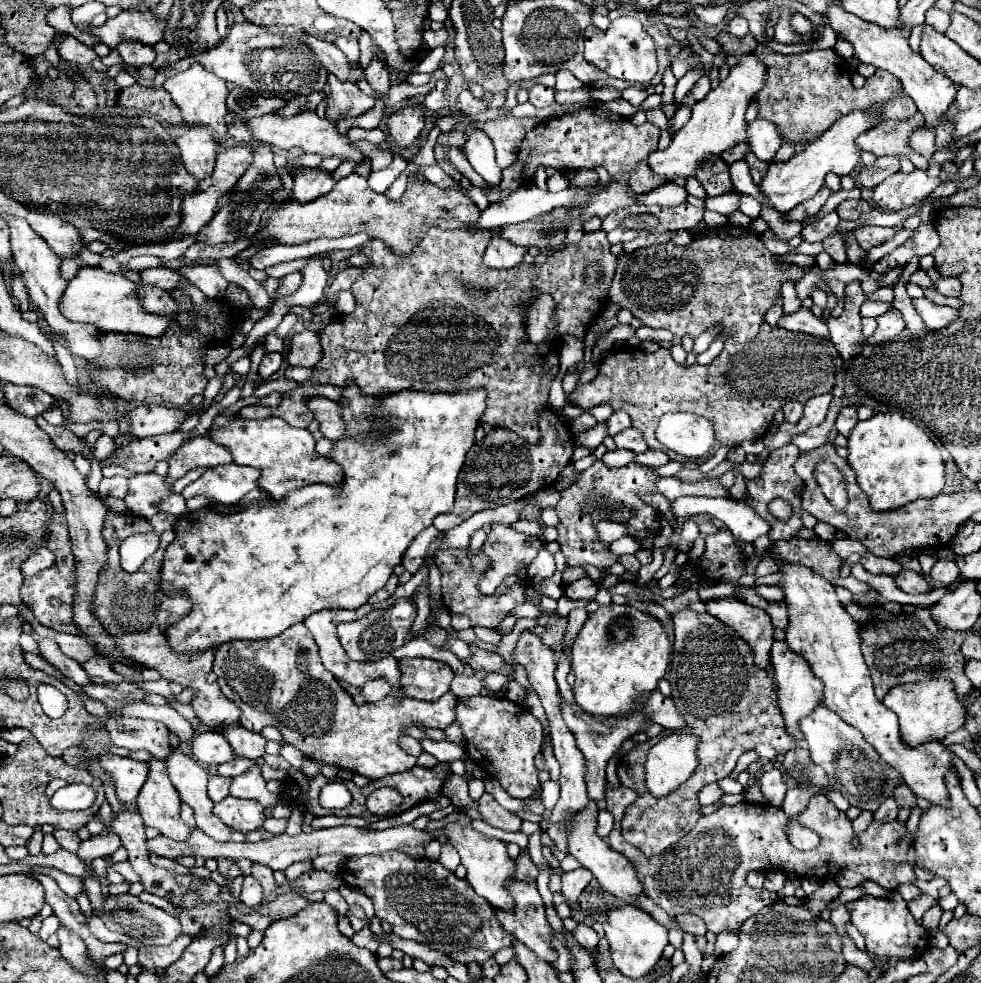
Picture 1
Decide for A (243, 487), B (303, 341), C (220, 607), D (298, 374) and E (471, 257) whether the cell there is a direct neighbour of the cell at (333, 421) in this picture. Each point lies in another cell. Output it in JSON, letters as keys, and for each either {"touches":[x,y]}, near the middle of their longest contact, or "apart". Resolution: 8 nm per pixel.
{"A":"apart","B":"apart","C":{"touches":[343,421]},"D":"apart","E":{"touches":[308,407]}}

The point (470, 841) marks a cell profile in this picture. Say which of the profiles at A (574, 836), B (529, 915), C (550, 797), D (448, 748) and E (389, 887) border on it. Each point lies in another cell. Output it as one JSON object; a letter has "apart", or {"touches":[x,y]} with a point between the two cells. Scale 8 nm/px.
{"A":"apart","B":{"touches":[512,898]},"C":"apart","D":"apart","E":{"touches":[479,895]}}

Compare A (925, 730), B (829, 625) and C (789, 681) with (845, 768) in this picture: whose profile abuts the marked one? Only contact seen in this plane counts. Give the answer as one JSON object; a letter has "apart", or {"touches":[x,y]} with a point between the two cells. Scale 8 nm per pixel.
{"A":"apart","B":{"touches":[866,740]},"C":{"touches":[804,717]}}

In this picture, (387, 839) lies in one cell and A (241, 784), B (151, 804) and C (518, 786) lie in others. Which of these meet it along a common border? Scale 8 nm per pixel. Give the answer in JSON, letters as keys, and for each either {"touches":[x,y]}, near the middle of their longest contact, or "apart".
{"A":"apart","B":{"touches":[175,840]},"C":"apart"}

